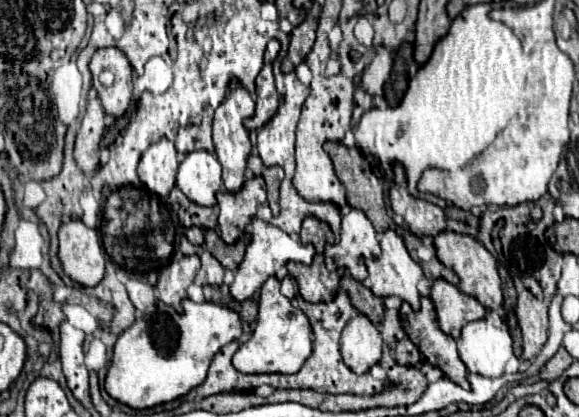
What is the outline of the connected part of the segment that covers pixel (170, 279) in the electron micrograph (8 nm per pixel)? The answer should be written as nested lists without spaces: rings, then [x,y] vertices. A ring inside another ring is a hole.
[[[182,256],[180,260],[168,264],[166,270],[158,274],[156,290],[160,294],[160,300],[180,310],[180,304],[186,298],[186,288],[194,282],[198,266],[200,266],[198,256]]]

